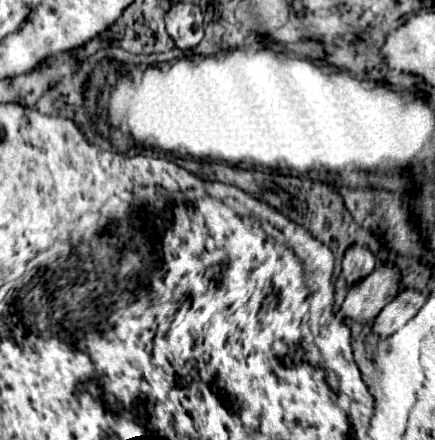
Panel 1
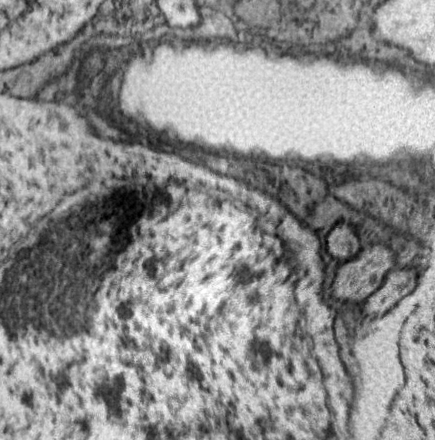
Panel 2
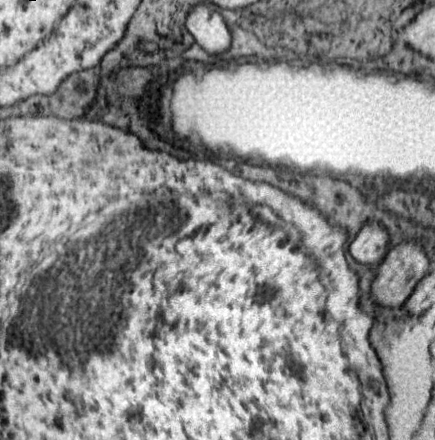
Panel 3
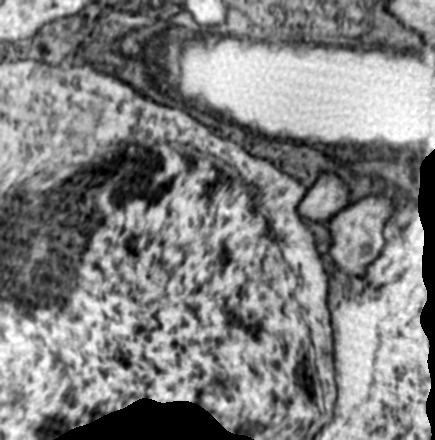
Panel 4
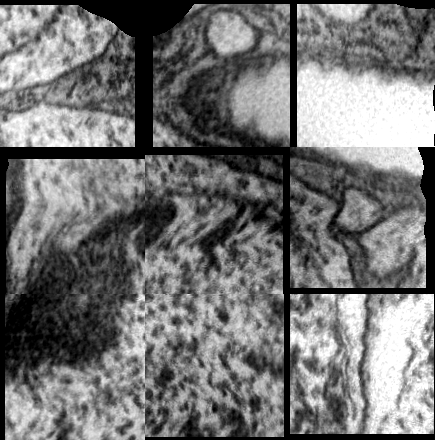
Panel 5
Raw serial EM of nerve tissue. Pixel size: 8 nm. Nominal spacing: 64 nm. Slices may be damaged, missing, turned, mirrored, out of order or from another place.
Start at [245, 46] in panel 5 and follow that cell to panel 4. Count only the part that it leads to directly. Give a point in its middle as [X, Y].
[204, 5]

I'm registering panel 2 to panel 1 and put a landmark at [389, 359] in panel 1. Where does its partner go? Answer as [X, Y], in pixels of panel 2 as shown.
[369, 353]

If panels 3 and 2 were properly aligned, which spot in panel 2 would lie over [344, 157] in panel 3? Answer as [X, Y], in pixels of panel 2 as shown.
[318, 146]

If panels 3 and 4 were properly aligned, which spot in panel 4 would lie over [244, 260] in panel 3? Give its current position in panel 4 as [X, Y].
[206, 222]

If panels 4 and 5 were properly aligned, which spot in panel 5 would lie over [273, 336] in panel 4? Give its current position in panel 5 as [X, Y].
[306, 363]

